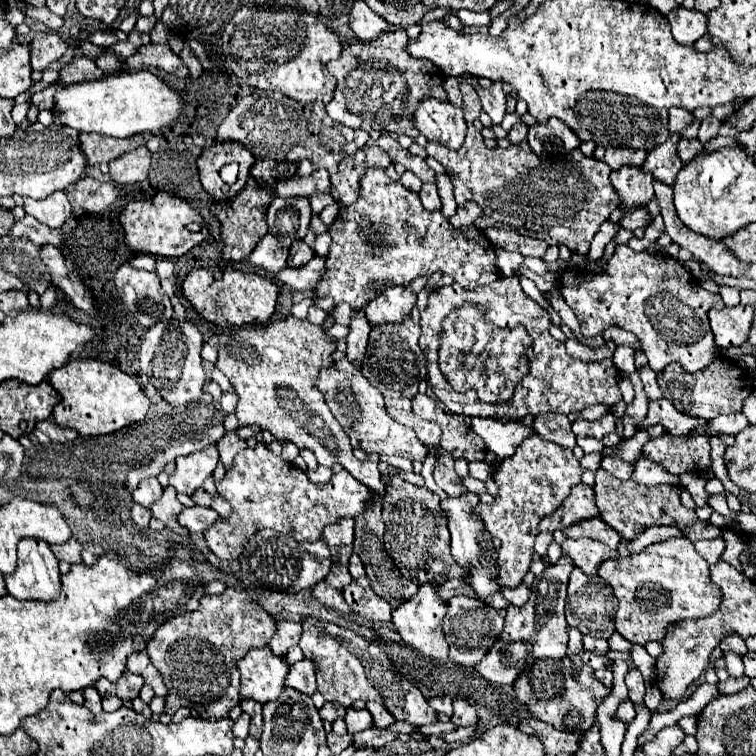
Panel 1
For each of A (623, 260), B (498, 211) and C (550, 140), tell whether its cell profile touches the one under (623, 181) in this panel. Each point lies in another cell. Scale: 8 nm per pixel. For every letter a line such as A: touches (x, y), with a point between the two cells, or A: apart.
A: apart
B: touches (614, 188)
C: apart

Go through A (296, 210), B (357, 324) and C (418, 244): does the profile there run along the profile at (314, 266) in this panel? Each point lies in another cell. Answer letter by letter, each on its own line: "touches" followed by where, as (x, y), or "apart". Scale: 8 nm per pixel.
A: apart
B: apart
C: touches (321, 276)

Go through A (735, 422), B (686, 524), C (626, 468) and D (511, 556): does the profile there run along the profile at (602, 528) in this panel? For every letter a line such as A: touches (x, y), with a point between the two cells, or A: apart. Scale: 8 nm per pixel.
A: apart
B: touches (611, 527)
C: apart
D: apart

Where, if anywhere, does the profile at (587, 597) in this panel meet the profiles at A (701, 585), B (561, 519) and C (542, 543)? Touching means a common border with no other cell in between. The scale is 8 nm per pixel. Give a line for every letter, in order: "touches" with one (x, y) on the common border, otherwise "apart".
A: touches (614, 596)
B: apart
C: apart

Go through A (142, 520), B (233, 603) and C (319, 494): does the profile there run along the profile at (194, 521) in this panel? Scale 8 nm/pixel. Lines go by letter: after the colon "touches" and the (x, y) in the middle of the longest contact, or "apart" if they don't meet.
A: apart
B: apart
C: touches (211, 524)

